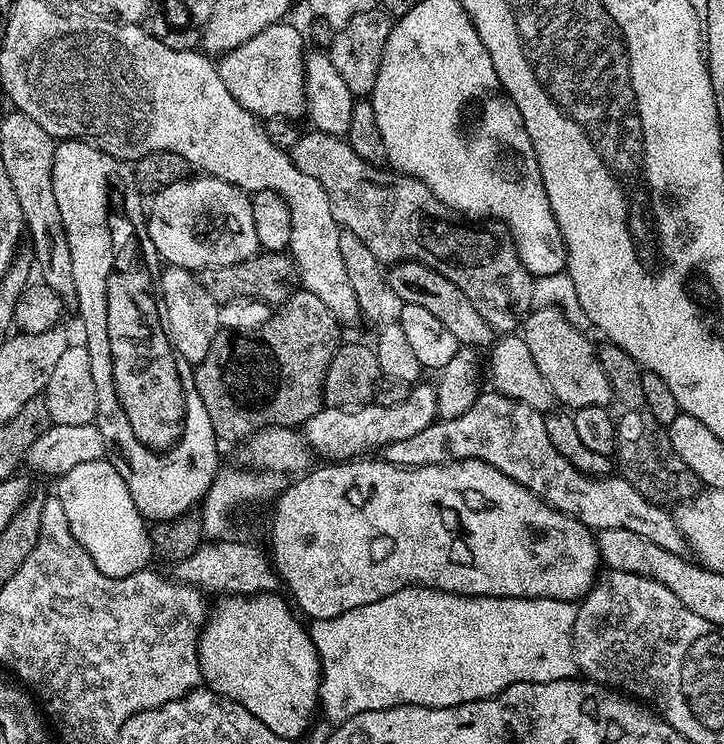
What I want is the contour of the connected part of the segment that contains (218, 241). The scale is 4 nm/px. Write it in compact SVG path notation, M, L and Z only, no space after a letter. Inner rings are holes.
M192 174L187 180L179 180L163 188L151 197L152 205L146 208L150 242L154 242L156 253L165 265L173 268L213 268L230 266L255 256L260 243L258 234L254 234L254 214L252 213L252 196L243 192L230 182L222 182L207 174Z

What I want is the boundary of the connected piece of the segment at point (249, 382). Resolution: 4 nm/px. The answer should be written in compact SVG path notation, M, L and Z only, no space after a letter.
M297 290L257 329L219 332L210 342L206 358L194 368L198 398L202 398L206 414L210 414L210 426L214 426L216 437L221 441L244 442L263 428L296 428L318 414L324 404L326 370L342 343L339 327L336 316L318 294Z

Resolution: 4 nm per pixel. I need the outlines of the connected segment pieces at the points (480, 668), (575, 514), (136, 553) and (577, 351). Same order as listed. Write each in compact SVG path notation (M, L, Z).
M413 586L403 588L394 594L386 594L386 598L378 598L378 602L370 602L366 606L358 606L354 610L346 610L346 614L338 614L338 618L329 620L313 620L310 624L312 641L320 659L320 703L319 711L329 720L329 725L345 724L363 712L370 710L386 710L397 708L403 704L413 704L423 708L449 708L475 700L485 700L496 696L515 684L522 682L554 682L570 680L577 675L576 659L572 649L572 627L576 617L577 605L571 600L551 600L550 598L510 598L509 596L459 596L453 592L439 592L436 588Z
M495 390L487 391L481 391L470 410L463 411L458 417L449 420L438 418L419 434L390 442L383 448L382 458L388 464L403 468L450 464L453 460L481 460L526 486L526 490L546 501L550 507L590 529L634 530L634 534L642 534L642 538L654 542L654 546L662 546L662 550L670 550L670 554L689 555L686 538L678 530L675 517L667 507L654 504L638 494L638 490L634 490L634 486L619 474L582 474L582 470L570 466L570 462L554 450L554 442L550 442L546 435L545 413L514 398L506 398Z
M108 459L82 462L79 466L74 466L74 470L66 470L66 474L59 477L55 484L54 496L62 502L62 510L66 510L66 522L70 522L70 534L78 538L78 546L82 546L86 554L90 554L94 566L102 570L102 574L110 578L122 578L145 571L149 567L148 559L153 559L154 556L149 529L140 515L138 506L134 506L130 498L130 490L126 490L126 482L122 482L122 474L114 470Z
M555 306L532 308L522 321L522 335L526 346L530 346L530 355L534 357L534 366L542 370L542 378L546 378L548 389L553 397L560 400L565 409L575 410L582 406L602 406L608 408L612 403L610 378L600 365L597 349L587 339L585 333L579 332L570 322L566 322L566 314Z

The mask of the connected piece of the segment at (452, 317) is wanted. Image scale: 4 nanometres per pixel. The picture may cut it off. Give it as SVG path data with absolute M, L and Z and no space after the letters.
M403 260L401 264L391 265L386 275L390 290L398 294L401 304L422 306L428 313L436 315L445 324L446 330L454 334L454 338L461 346L477 350L491 349L494 343L492 327L482 318L482 314L478 314L474 302L470 302L470 298L466 298L466 294L462 294L462 290L458 290L458 286L450 282L450 278L442 278L438 270L413 260Z

